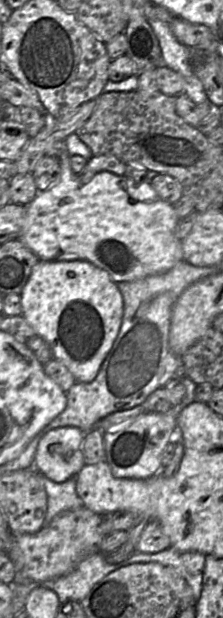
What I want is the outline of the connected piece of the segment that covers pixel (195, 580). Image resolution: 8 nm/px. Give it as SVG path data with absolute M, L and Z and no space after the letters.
M172 546L156 553L135 552L119 562L120 567L133 563L158 562L175 569L190 585L195 600L200 597L206 554L199 551L179 551Z

